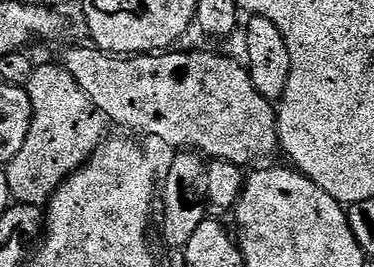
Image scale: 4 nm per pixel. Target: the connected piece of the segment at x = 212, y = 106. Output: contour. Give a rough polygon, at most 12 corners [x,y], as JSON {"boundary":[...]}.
{"boundary":[[69,48],[104,120],[244,169],[280,150],[242,62]]}

